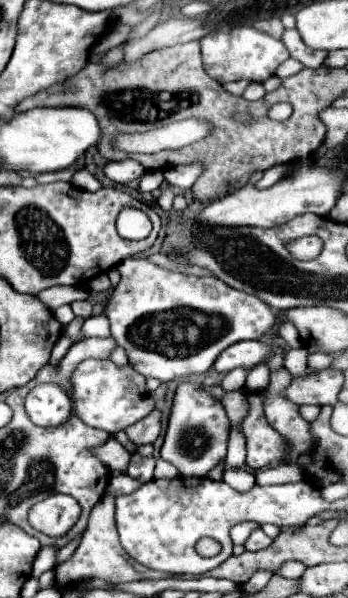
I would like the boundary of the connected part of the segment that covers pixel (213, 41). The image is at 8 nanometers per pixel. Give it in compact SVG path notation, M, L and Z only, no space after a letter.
M240 25L228 31L206 35L200 39L200 47L202 47L202 63L204 63L206 73L218 83L240 81L240 79L264 83L268 77L276 73L278 65L290 57L282 41L248 25Z

